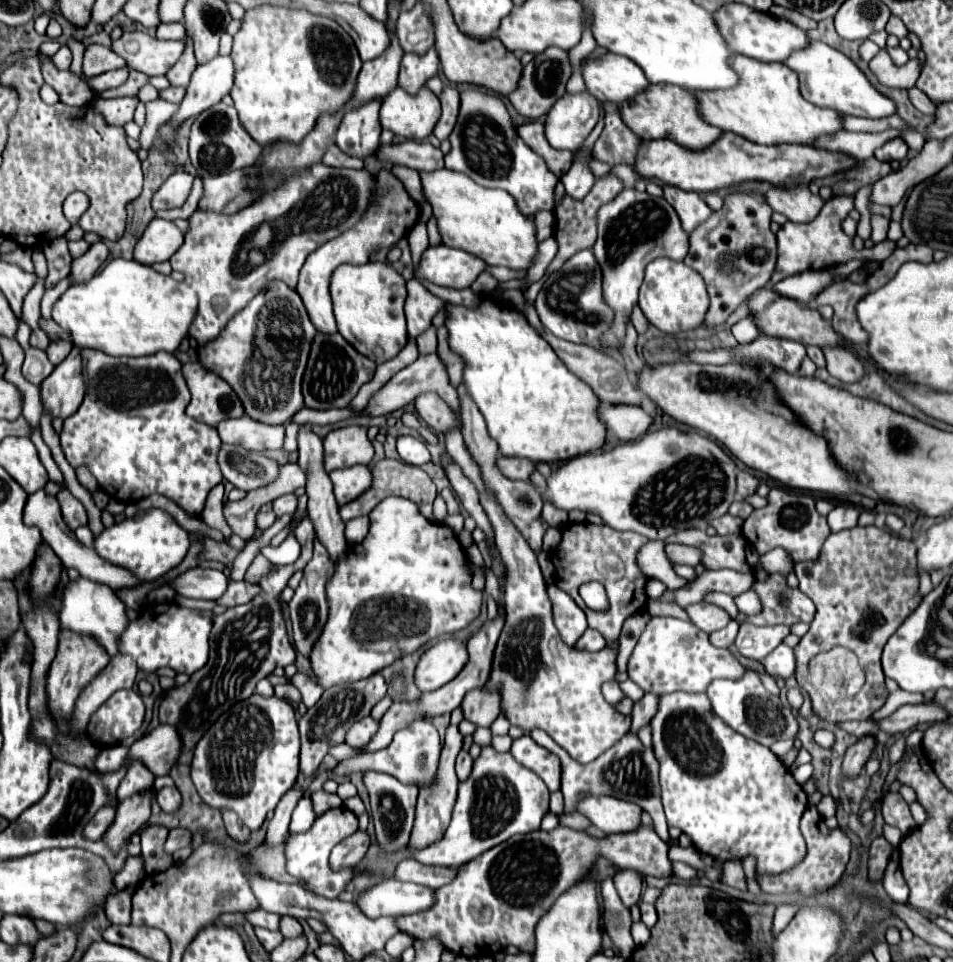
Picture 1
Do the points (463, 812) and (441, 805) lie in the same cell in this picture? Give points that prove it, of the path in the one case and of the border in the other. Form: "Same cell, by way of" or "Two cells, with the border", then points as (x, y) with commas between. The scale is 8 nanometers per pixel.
Two cells, with the border (410, 849), (422, 850), (433, 844), (433, 842), (443, 839), (452, 818), (452, 811), (458, 796), (458, 785), (460, 782)

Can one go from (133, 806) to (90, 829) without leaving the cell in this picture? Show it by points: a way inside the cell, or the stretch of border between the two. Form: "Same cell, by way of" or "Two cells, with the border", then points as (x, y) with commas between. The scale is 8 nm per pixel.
Two cells, with the border (103, 839), (103, 836), (107, 833), (107, 830), (109, 830), (111, 824), (113, 824), (113, 822), (115, 821), (116, 809)

